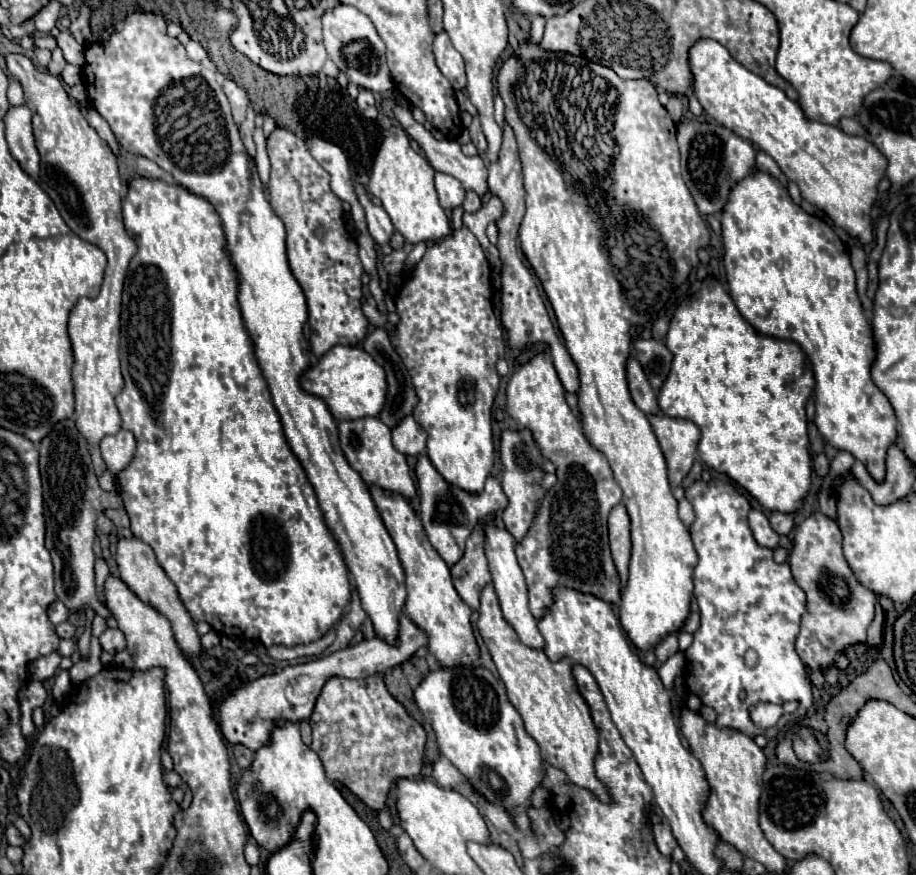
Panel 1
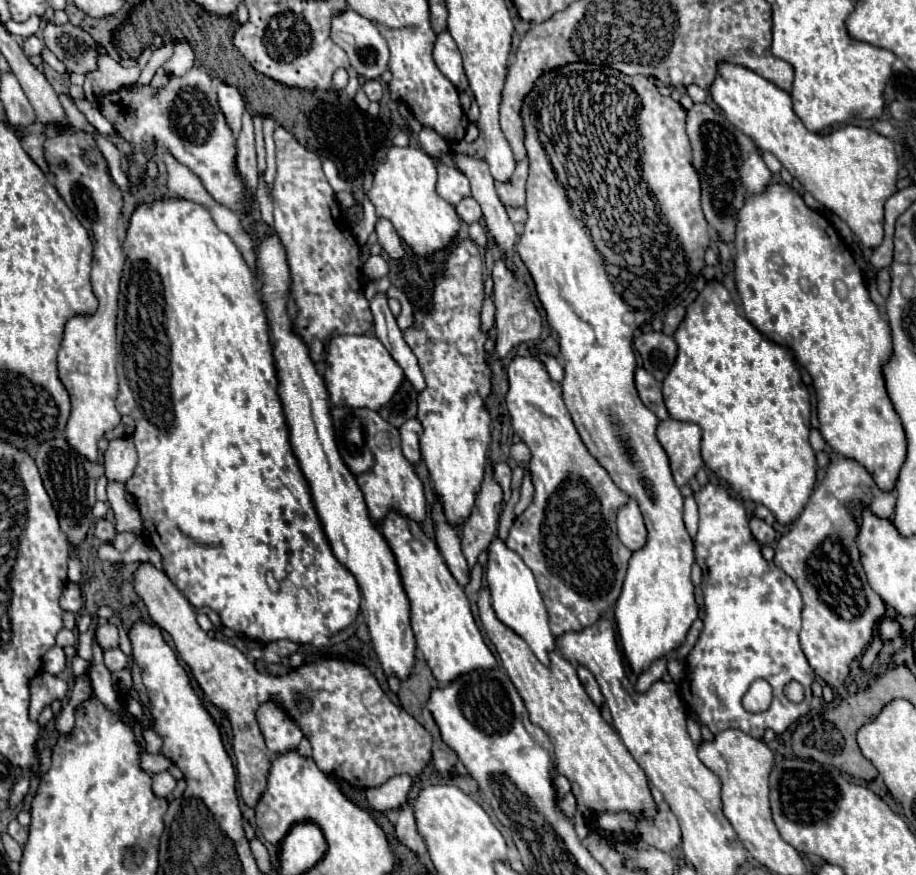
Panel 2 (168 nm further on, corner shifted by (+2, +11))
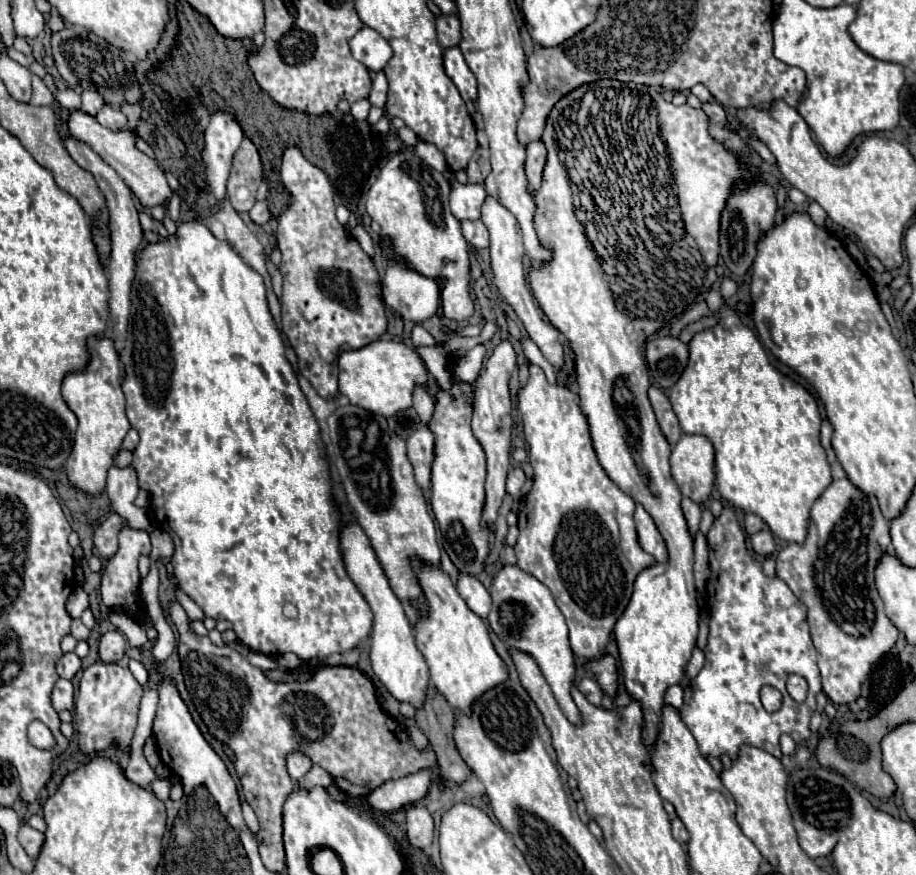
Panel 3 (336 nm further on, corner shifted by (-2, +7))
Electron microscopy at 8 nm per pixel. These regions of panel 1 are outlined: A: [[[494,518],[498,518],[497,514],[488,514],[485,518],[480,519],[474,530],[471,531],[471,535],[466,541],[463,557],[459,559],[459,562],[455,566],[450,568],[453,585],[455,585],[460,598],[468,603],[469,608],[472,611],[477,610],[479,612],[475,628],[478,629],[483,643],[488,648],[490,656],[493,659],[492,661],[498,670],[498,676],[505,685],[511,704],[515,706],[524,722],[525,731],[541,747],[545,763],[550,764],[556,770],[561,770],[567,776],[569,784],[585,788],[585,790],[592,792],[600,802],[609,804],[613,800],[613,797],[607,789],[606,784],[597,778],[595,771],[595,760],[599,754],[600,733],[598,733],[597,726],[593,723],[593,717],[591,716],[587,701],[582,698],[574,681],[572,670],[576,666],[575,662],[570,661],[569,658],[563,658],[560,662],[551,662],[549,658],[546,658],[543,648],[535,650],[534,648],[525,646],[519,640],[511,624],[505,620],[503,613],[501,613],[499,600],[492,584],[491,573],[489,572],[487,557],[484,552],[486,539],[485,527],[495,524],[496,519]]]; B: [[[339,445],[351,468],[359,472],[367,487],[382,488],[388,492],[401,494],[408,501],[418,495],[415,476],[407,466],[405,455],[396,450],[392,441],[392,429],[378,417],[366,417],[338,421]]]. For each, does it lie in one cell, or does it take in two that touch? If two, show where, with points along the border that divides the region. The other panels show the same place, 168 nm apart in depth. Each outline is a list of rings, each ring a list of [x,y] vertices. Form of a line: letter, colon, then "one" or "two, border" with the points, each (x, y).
A: two, border (491, 583), (480, 592), (478, 610)
B: one

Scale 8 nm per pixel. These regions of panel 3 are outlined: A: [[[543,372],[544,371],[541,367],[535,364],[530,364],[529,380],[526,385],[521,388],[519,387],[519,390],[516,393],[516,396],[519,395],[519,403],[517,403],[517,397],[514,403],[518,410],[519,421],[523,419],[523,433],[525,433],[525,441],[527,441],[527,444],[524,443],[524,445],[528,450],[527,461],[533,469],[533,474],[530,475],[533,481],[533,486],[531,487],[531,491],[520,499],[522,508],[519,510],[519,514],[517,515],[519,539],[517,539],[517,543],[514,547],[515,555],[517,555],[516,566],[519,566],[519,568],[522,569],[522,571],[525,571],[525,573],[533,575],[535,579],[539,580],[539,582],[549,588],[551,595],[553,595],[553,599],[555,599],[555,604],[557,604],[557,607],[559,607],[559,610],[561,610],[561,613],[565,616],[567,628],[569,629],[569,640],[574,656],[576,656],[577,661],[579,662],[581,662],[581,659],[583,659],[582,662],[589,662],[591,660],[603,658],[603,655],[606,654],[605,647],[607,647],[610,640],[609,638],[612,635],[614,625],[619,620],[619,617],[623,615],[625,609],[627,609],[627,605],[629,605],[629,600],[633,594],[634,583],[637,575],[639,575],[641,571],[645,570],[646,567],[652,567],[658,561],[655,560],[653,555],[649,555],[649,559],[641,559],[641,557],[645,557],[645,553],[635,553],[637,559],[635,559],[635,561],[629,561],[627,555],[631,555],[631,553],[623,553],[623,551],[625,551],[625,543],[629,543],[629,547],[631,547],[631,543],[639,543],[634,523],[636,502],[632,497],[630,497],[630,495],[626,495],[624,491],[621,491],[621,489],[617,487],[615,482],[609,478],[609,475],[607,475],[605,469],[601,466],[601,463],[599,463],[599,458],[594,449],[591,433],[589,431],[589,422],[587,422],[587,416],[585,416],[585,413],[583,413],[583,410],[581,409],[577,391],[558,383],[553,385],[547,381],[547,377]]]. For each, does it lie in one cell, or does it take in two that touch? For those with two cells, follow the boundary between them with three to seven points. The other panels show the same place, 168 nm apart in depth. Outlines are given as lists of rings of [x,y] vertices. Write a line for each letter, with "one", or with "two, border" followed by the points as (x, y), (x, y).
A: one

